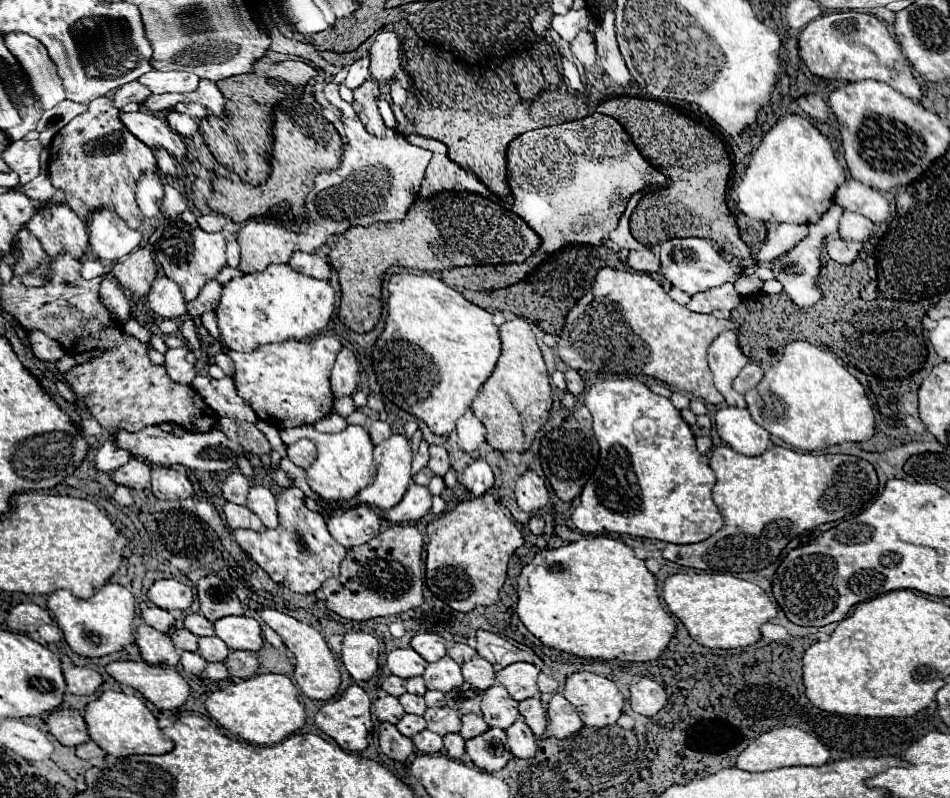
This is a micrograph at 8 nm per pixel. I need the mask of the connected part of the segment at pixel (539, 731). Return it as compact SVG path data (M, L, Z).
M527 698L519 702L519 712L523 716L523 720L527 722L527 726L533 730L533 734L537 738L543 736L545 726L547 726L547 718L545 718L545 708L541 706L539 698Z

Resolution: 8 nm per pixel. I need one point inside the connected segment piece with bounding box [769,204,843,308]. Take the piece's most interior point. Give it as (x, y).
(798, 269)

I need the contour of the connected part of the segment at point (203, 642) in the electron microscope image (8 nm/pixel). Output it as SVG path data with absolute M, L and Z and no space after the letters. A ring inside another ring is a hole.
M205 636L199 638L199 654L207 662L223 662L229 654L229 648L219 636Z

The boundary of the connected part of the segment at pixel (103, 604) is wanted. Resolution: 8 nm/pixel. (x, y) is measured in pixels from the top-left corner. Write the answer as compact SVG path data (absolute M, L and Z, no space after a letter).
M107 582L101 590L95 592L93 598L81 600L75 598L67 590L57 590L47 598L49 612L55 614L59 628L71 650L79 656L99 658L105 654L119 652L125 644L133 642L133 618L135 618L135 598L133 594L119 586Z

